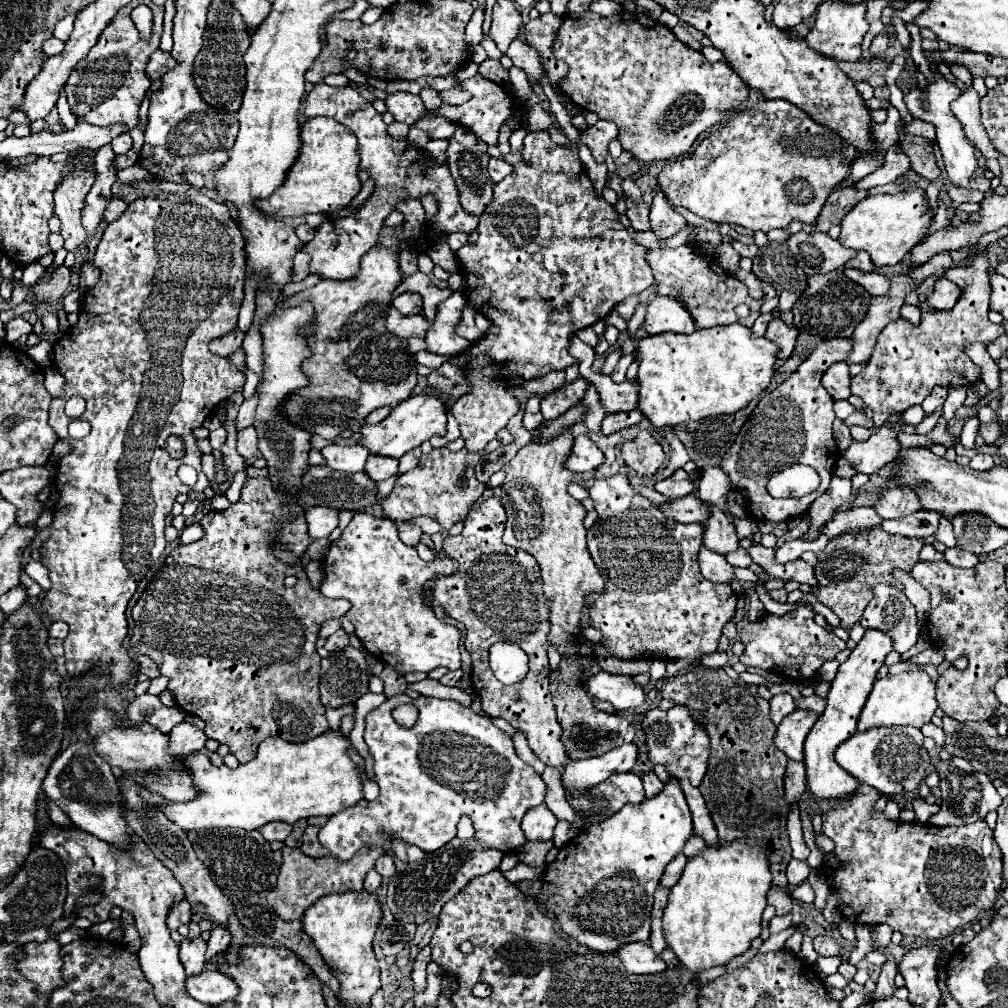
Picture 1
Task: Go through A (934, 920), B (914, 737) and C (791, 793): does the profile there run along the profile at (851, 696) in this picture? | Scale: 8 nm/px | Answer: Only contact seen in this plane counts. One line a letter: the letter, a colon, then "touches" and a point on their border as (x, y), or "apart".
A: touches (850, 796)
B: touches (840, 765)
C: touches (804, 773)

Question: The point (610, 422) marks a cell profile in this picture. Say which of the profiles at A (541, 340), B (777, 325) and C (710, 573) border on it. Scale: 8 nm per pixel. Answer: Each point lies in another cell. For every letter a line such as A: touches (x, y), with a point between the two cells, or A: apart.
A: apart
B: apart
C: apart

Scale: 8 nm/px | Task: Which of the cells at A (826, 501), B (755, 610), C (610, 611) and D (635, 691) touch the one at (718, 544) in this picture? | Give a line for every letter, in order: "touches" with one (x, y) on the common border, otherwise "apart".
A: apart
B: apart
C: touches (701, 533)
D: apart

